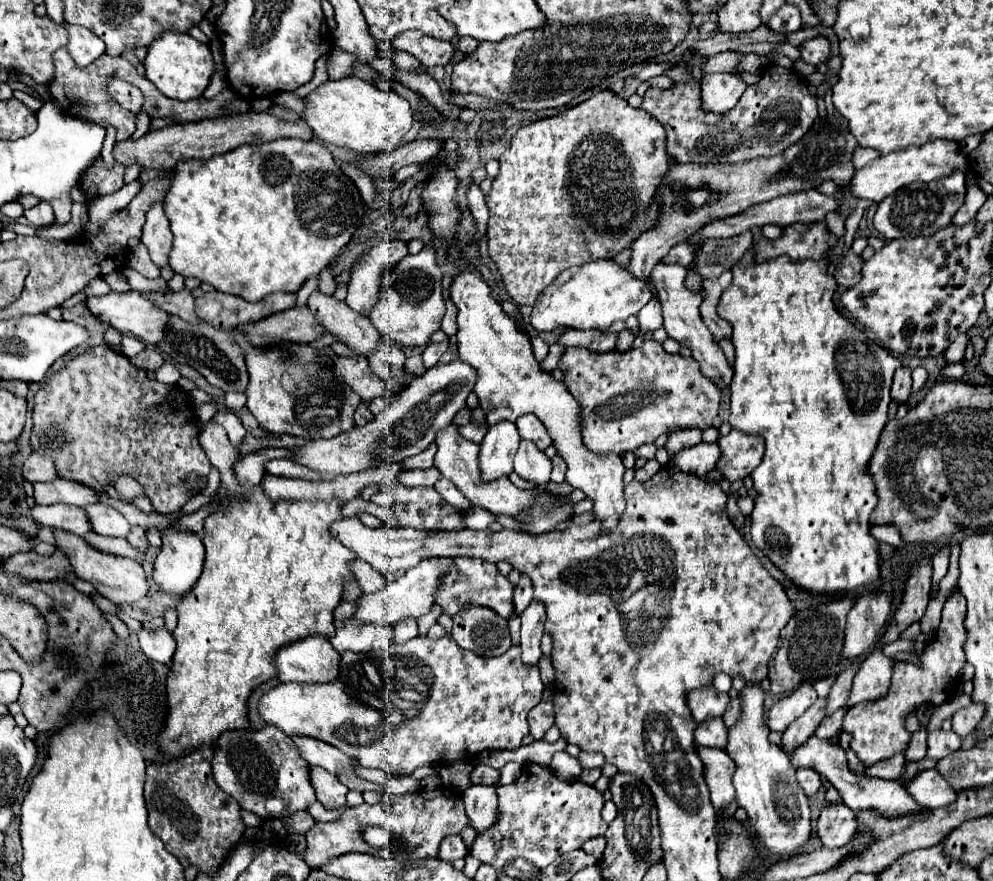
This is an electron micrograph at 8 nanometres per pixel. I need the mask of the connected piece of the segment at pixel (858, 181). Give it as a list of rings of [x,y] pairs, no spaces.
[[[937,139],[937,143],[925,143],[925,147],[905,147],[905,151],[893,151],[885,157],[875,159],[865,169],[853,175],[851,193],[859,199],[871,199],[879,203],[907,183],[913,183],[913,181],[929,183],[933,179],[947,177],[957,169],[967,171],[967,155],[959,147],[959,143],[945,143],[945,139]]]

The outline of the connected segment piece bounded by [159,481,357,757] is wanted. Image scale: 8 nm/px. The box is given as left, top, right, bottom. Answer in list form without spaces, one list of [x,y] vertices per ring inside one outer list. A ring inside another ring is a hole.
[[[245,481],[245,483],[241,483],[241,495],[233,495],[229,499],[229,505],[227,505],[225,511],[215,511],[213,515],[209,515],[205,519],[205,529],[203,529],[203,545],[205,545],[205,551],[207,551],[205,569],[203,569],[203,575],[199,577],[199,581],[195,583],[195,587],[191,589],[191,593],[177,603],[179,621],[177,621],[177,627],[173,631],[173,637],[177,641],[177,649],[175,649],[173,667],[171,667],[171,673],[169,673],[169,679],[167,679],[169,715],[167,715],[167,725],[165,725],[163,733],[159,735],[161,749],[167,755],[177,757],[177,755],[183,755],[191,747],[215,743],[223,731],[245,729],[247,727],[245,701],[247,701],[249,693],[257,685],[261,685],[263,681],[275,677],[275,669],[271,665],[273,653],[279,647],[293,643],[295,639],[303,639],[303,637],[309,637],[309,635],[327,635],[327,637],[333,635],[333,631],[335,631],[333,609],[341,603],[343,587],[345,587],[347,579],[353,577],[351,563],[357,559],[339,539],[333,539],[333,535],[329,535],[331,523],[335,523],[337,519],[343,519],[343,507],[345,507],[345,501],[341,501],[341,499],[331,499],[331,501],[299,501],[299,499],[293,499],[293,501],[277,501],[275,503],[265,495],[261,485],[251,485],[249,481]]]

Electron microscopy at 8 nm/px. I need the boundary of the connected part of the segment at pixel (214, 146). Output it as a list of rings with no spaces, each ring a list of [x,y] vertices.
[[[243,113],[243,115],[229,115],[229,117],[217,117],[217,119],[203,119],[203,121],[195,121],[195,123],[181,123],[181,125],[167,125],[165,129],[159,131],[151,131],[145,133],[141,139],[137,141],[121,141],[115,145],[113,155],[119,163],[123,165],[131,165],[131,163],[139,163],[141,167],[149,167],[149,169],[173,169],[177,161],[183,159],[211,159],[213,155],[219,153],[227,153],[239,145],[251,145],[251,143],[267,143],[267,141],[275,141],[275,139],[283,139],[283,137],[297,137],[303,141],[313,139],[313,131],[311,127],[303,121],[285,121],[279,119],[271,113]]]

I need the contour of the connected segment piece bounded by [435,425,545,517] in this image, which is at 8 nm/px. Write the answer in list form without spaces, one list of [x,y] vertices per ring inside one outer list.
[[[449,425],[445,431],[437,433],[437,453],[435,453],[435,467],[441,471],[441,475],[449,481],[453,481],[457,485],[457,489],[477,507],[485,507],[495,515],[509,515],[509,517],[519,517],[519,513],[531,509],[535,505],[535,499],[539,495],[543,495],[543,489],[519,489],[515,487],[509,477],[505,475],[505,479],[495,479],[493,483],[481,483],[481,467],[477,463],[477,451],[479,445],[473,441],[463,439],[457,433],[455,425]]]

